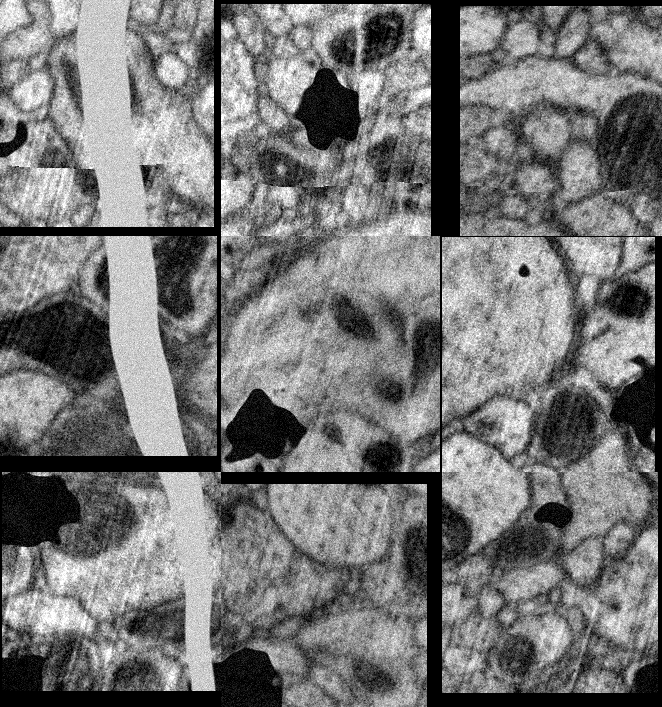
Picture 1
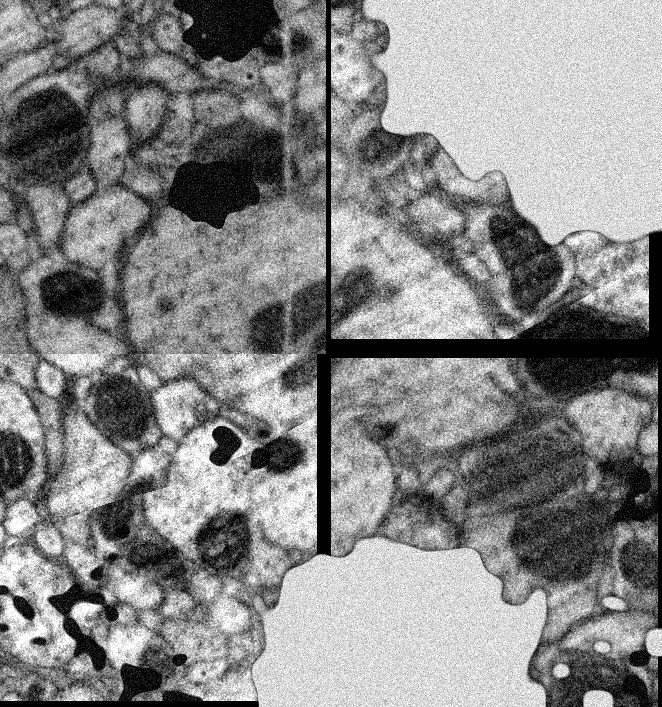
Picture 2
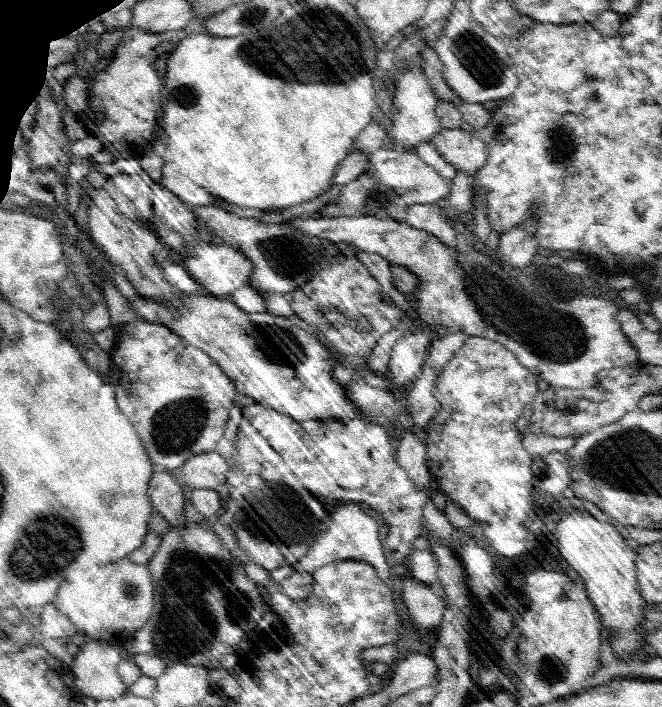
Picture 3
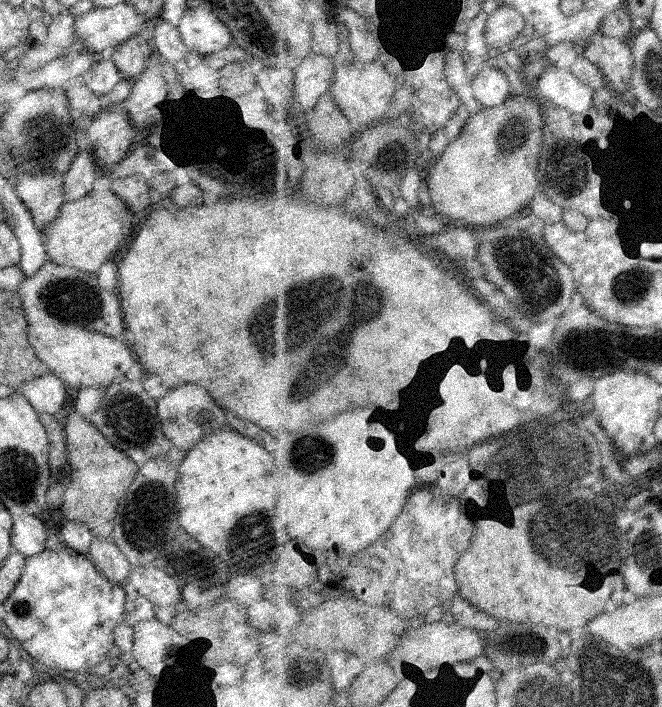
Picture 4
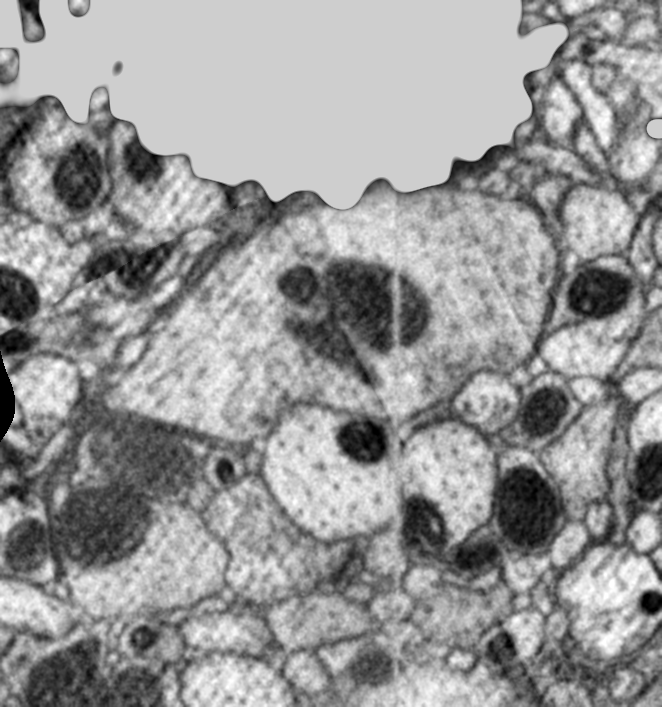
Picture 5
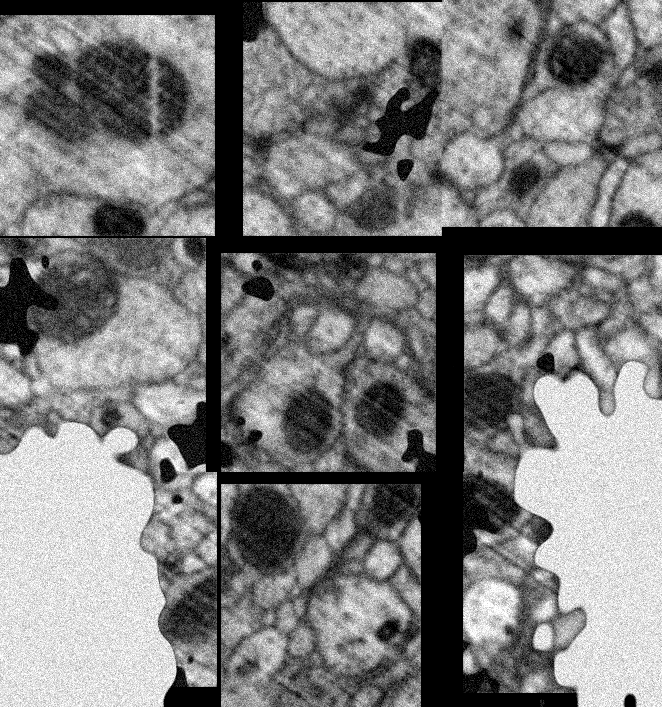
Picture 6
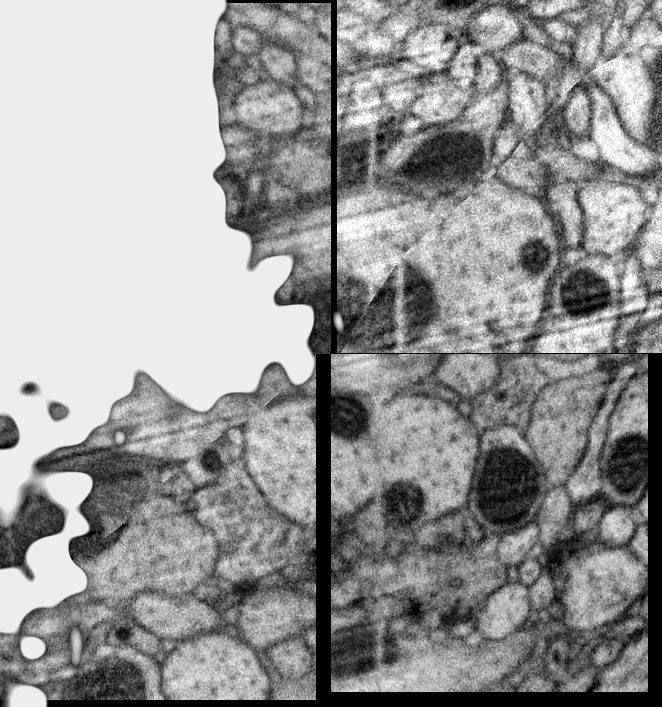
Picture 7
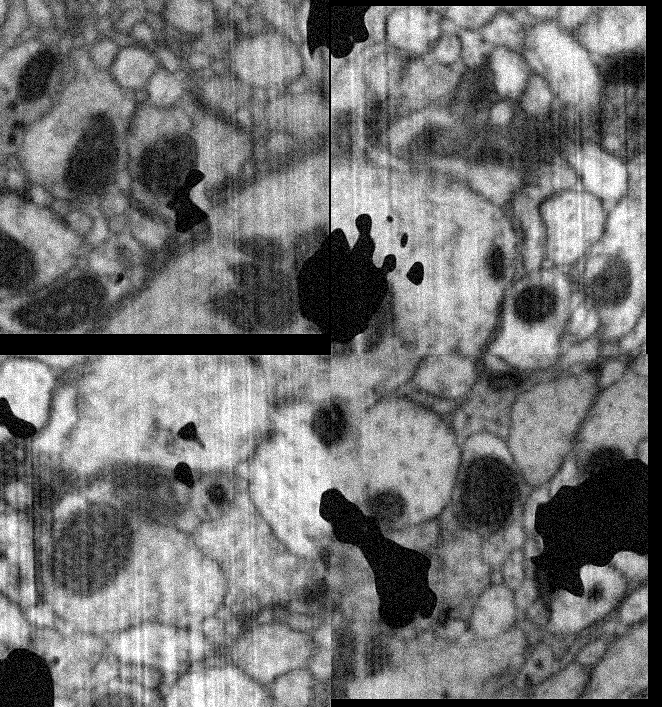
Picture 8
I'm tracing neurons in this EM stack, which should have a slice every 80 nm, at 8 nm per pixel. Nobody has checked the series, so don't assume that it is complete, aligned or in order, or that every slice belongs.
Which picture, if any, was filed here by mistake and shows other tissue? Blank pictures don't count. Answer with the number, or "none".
3

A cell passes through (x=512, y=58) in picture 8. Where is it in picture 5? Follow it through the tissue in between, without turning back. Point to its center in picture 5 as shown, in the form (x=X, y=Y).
(x=561, y=111)

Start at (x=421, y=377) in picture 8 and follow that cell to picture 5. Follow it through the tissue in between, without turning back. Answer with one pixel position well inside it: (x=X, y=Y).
(x=491, y=403)

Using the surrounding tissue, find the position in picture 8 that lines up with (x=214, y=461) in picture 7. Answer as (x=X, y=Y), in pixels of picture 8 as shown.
(x=220, y=494)

